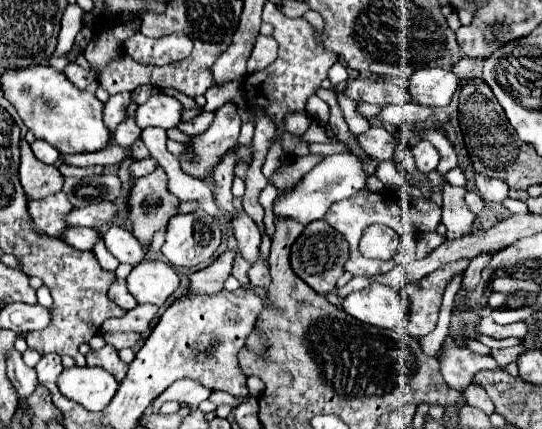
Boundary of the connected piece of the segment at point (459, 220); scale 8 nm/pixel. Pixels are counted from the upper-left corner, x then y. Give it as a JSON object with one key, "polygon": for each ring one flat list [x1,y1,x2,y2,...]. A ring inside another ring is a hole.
{"polygon":[[445,182,441,186,441,192,443,192,443,224,447,226,449,240,469,234,473,230,475,214,465,204,467,190]]}

